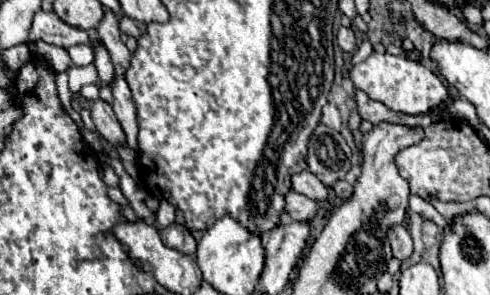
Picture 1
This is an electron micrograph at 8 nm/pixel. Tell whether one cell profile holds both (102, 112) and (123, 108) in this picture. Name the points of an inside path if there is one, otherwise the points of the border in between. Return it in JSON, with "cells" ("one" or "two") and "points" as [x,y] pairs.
{"cells":"two","points":[[112,105],[113,112],[115,113],[115,116],[117,117],[117,120],[119,121],[119,124],[121,125],[123,132],[125,133],[126,144]]}

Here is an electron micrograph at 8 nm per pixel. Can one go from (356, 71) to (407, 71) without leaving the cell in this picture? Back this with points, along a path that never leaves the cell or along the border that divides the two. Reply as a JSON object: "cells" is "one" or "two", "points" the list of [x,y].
{"cells":"one","points":[[365,81],[391,71]]}

